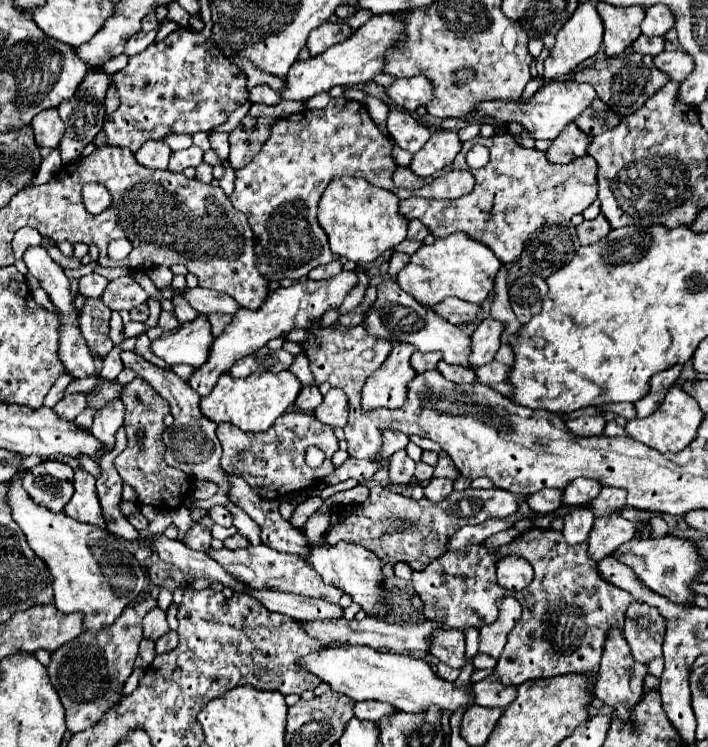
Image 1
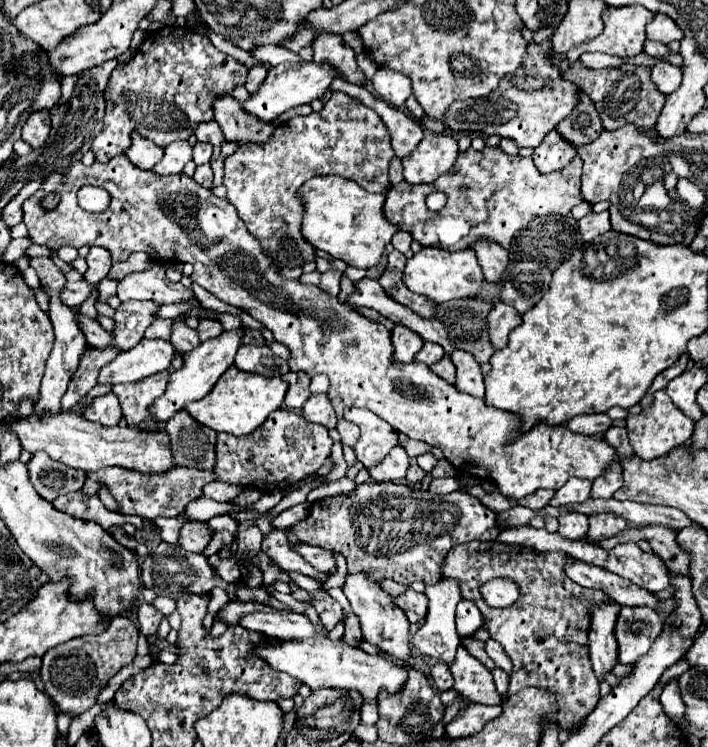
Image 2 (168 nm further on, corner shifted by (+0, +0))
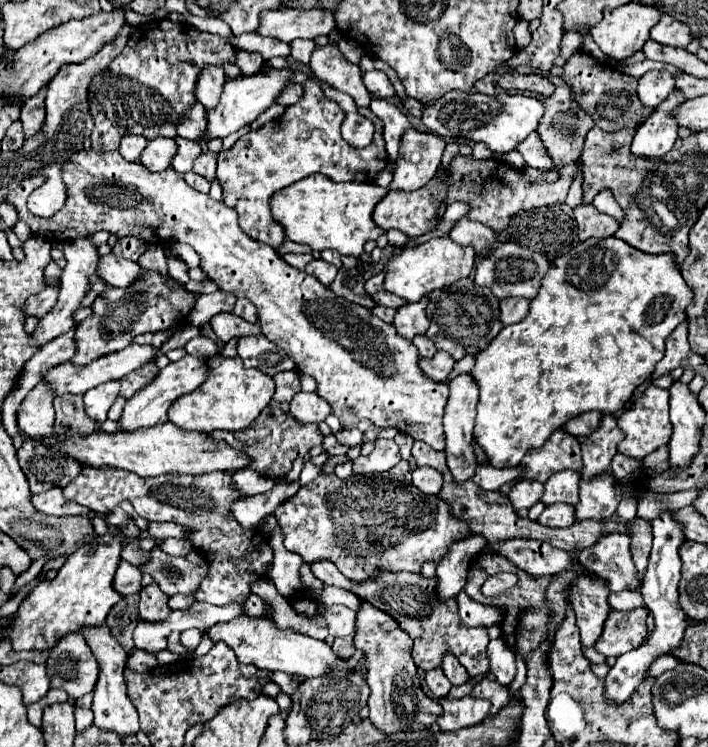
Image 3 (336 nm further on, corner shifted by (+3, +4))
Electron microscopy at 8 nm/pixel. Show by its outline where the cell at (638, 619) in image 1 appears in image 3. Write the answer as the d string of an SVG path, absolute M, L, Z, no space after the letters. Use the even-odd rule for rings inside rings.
M644 607L624 613L610 611L594 649L606 657L620 657L622 653L638 647L638 641L646 637L646 617L648 611Z

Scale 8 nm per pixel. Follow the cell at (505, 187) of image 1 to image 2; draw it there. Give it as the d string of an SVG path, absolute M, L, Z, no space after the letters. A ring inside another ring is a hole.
M485 147L483 151L467 149L459 153L457 163L441 175L441 179L429 183L429 185L409 185L401 181L397 187L393 185L387 193L385 201L385 217L393 223L399 223L403 231L409 231L415 241L427 247L443 247L449 251L467 249L477 241L493 241L499 243L503 249L511 249L511 243L515 235L527 227L535 217L547 217L547 215L567 215L575 205L583 201L581 197L581 159L575 157L567 167L561 171L553 171L549 175L539 173L531 157L521 155L507 155L501 151L501 147ZM431 191L443 191L447 195L447 205L441 211L431 211L425 205L425 199Z

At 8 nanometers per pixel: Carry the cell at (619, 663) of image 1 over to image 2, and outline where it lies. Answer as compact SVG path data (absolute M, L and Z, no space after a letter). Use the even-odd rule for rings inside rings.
M609 603L605 607L593 609L593 619L589 629L589 657L597 679L611 673L613 667L617 665L619 645L615 639L613 627L615 627L619 609L621 607L617 603Z

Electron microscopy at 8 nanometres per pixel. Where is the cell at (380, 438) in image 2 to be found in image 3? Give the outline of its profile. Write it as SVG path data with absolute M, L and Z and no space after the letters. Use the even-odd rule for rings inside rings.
M340 429L336 433L336 439L342 443L342 445L348 445L348 447L354 447L358 443L362 443L362 433L358 429Z

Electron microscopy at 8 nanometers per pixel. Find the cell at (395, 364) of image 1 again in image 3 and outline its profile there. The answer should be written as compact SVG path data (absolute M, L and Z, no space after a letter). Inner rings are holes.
M422 297L416 303L406 303L398 309L394 317L394 327L398 335L404 339L412 339L414 335L422 335L428 329L428 317L426 317L426 305L428 297Z

